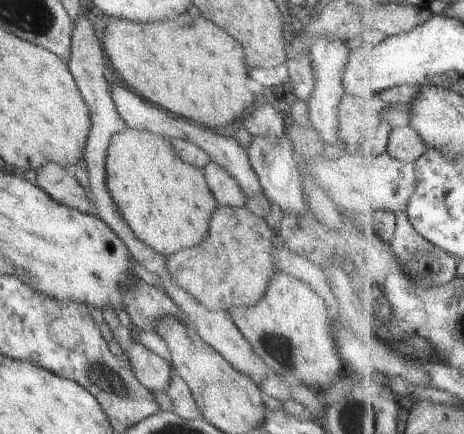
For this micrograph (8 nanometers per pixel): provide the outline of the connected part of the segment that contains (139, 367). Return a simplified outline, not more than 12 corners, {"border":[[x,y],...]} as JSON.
{"border":[[137,341],[127,357],[133,376],[152,393],[165,390],[172,368]]}

